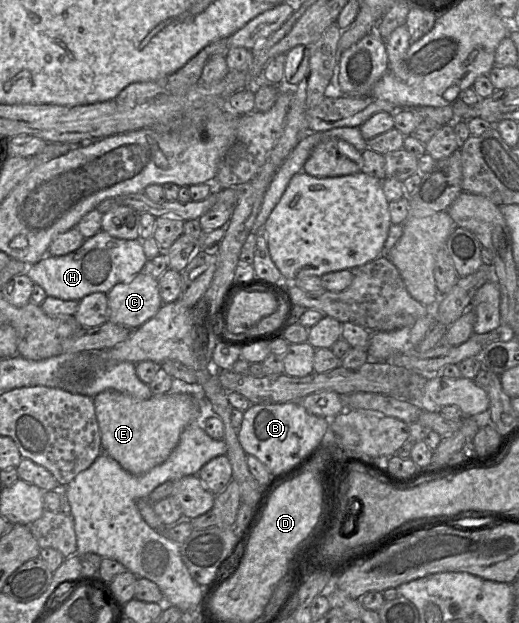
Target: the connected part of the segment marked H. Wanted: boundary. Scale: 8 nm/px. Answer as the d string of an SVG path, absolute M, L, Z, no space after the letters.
M100 230L85 239L76 251L63 256L47 254L39 262L28 265L25 273L45 290L47 296L80 301L91 293L107 293L114 285L131 281L142 271L147 260L141 239L118 239Z

